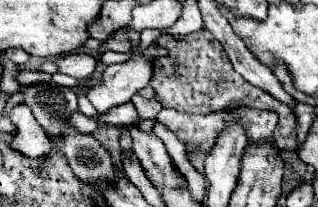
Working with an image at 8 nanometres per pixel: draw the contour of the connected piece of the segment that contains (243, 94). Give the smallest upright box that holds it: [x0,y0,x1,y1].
[150,29,296,151]

